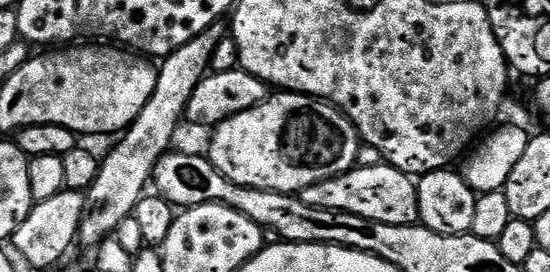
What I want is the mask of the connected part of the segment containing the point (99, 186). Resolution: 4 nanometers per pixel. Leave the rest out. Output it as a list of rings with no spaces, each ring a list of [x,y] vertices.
[[[226,22],[214,23],[209,29],[205,29],[205,33],[193,37],[193,41],[181,45],[181,49],[172,51],[158,64],[159,76],[153,89],[153,97],[149,97],[145,109],[141,109],[141,113],[131,122],[130,127],[122,132],[120,139],[123,140],[107,156],[102,156],[97,177],[85,192],[87,214],[79,227],[80,244],[100,244],[112,233],[118,232],[121,221],[125,221],[134,212],[139,199],[142,199],[148,190],[146,187],[152,182],[155,162],[172,150],[171,138],[179,127],[179,119],[181,123],[184,118],[189,97],[193,89],[197,89],[204,75],[208,74],[213,49],[217,49],[217,45],[228,31]]]

